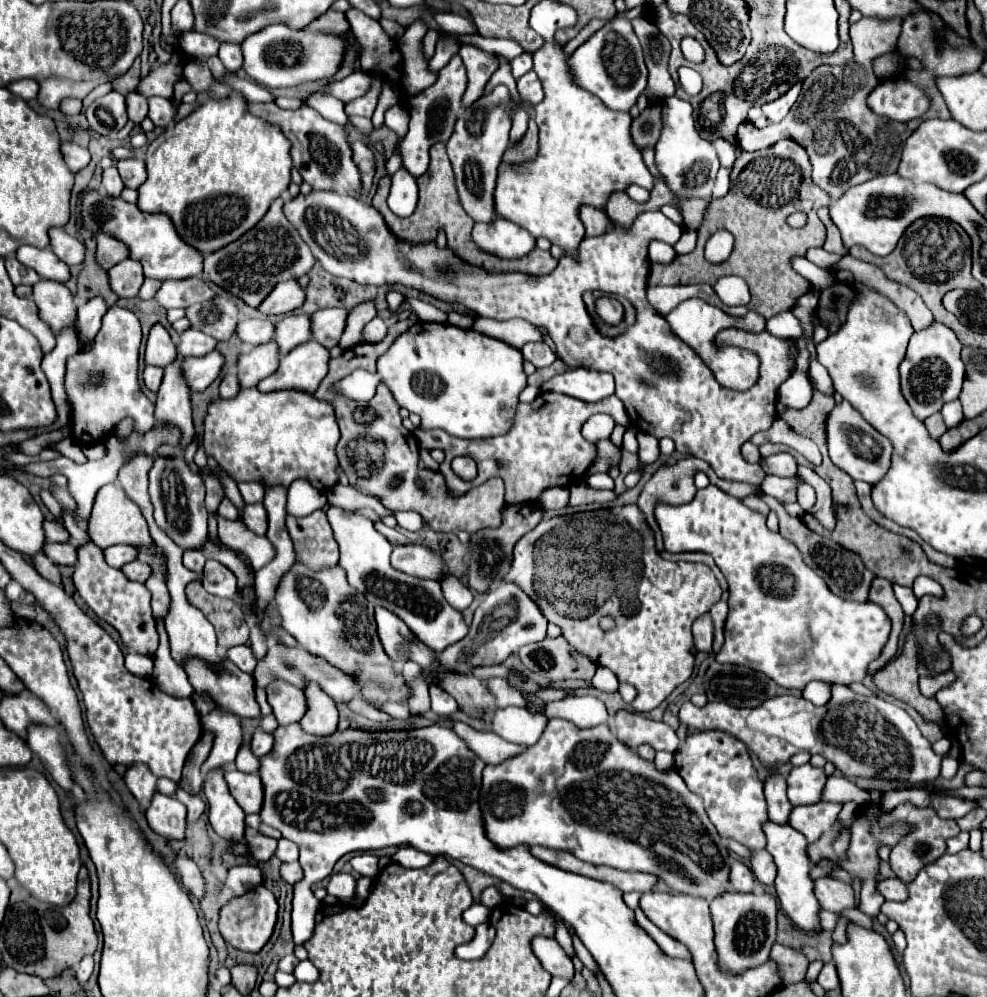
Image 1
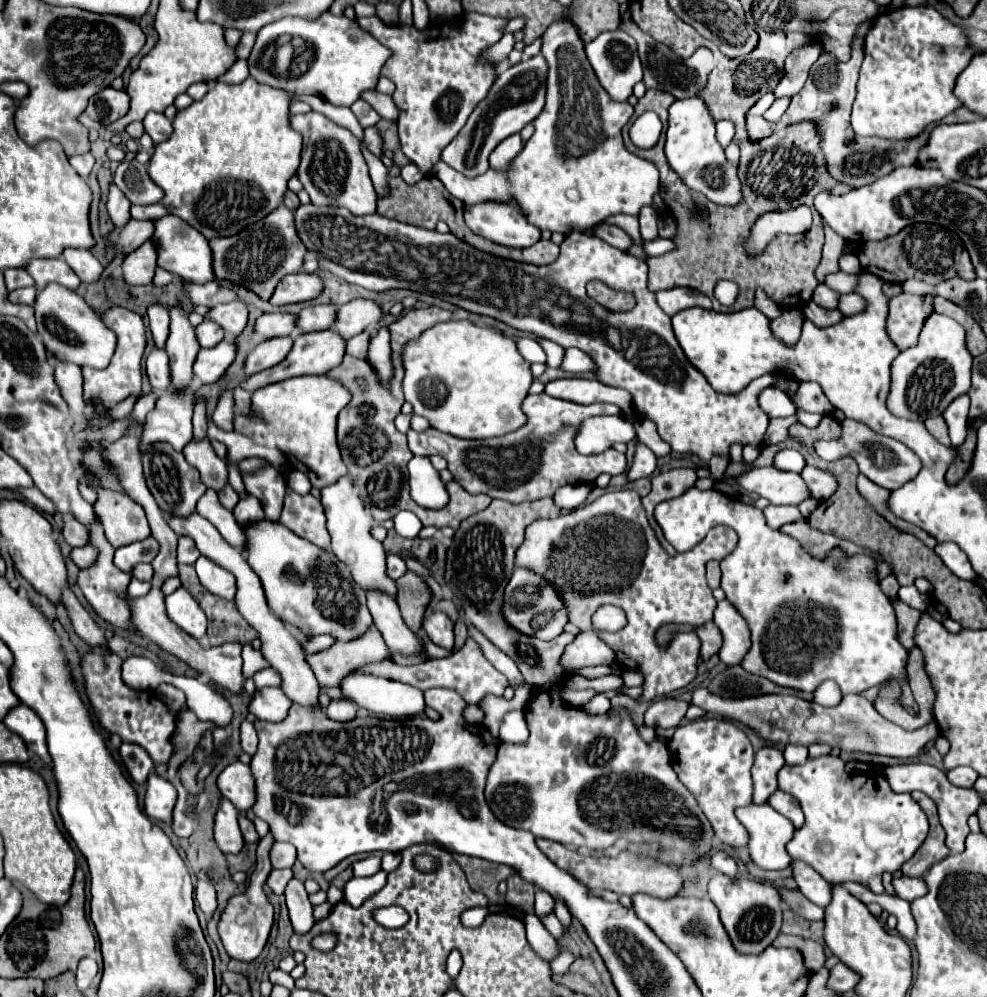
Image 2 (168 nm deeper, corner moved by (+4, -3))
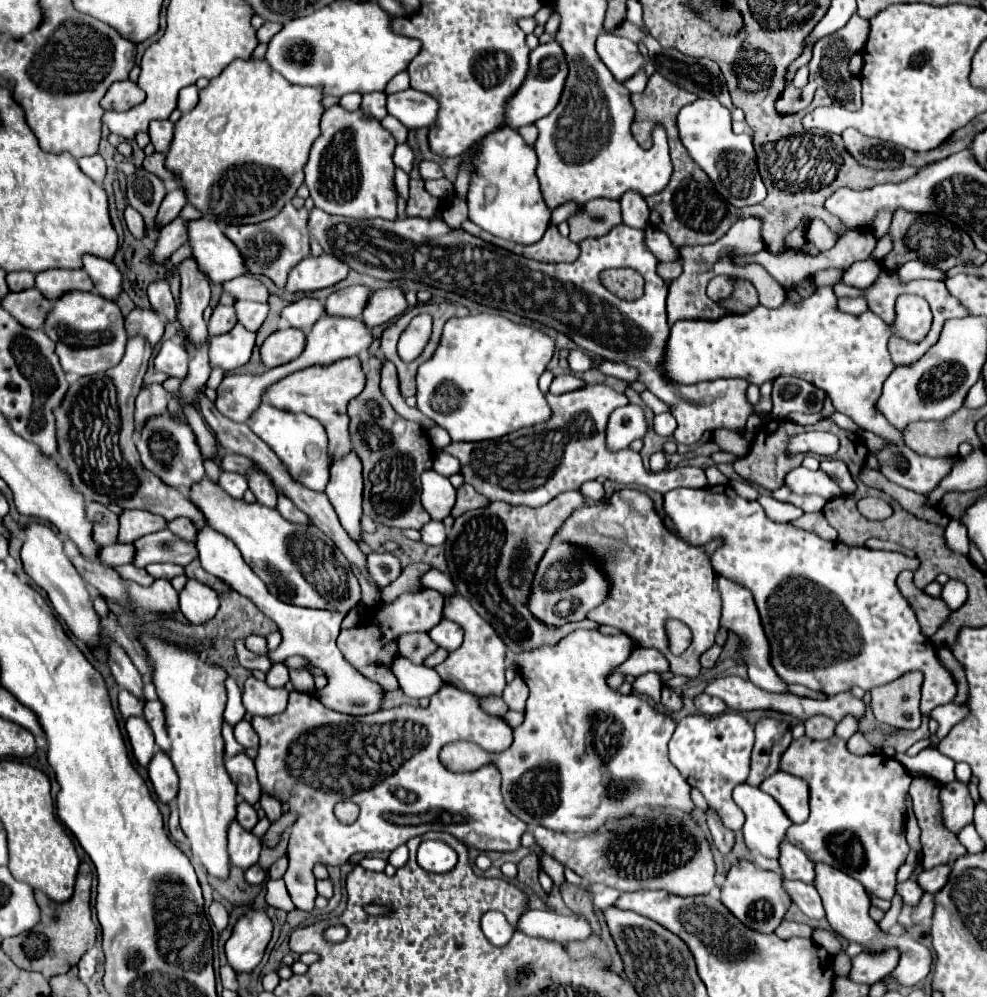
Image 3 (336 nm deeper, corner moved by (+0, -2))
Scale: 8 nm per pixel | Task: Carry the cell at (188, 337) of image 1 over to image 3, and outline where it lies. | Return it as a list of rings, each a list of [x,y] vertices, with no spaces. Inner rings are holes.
[[[216,306],[212,312],[212,318],[208,322],[208,334],[210,336],[220,336],[228,330],[232,330],[236,324],[236,314],[232,306]]]

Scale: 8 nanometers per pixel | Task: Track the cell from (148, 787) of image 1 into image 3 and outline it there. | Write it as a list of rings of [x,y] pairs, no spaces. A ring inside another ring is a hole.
[[[140,716],[140,718],[128,718],[126,732],[128,732],[128,740],[130,740],[132,754],[134,754],[136,762],[146,768],[150,764],[152,756],[156,754],[154,734],[152,734],[148,722],[144,720],[144,716]]]

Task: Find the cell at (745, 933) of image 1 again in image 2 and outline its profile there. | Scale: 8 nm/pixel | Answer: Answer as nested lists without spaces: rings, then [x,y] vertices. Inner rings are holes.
[[[718,873],[708,885],[708,897],[720,911],[720,919],[732,939],[732,945],[740,953],[762,953],[776,935],[780,933],[782,925],[782,909],[780,909],[780,895],[770,883],[754,881],[748,877],[728,877]]]

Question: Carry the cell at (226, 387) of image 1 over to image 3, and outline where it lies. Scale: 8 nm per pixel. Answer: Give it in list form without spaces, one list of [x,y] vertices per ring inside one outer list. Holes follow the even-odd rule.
[[[262,402],[256,408],[256,414],[250,416],[250,428],[278,454],[278,458],[286,464],[286,468],[298,482],[302,482],[310,490],[324,492],[328,484],[328,456],[326,456],[328,438],[320,422],[316,422],[308,414],[284,412]]]

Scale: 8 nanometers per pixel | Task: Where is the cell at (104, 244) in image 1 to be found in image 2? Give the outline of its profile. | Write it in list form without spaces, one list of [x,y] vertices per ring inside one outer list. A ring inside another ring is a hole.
[[[132,219],[122,233],[114,231],[110,235],[110,241],[116,245],[116,251],[124,251],[124,253],[132,253],[134,249],[138,249],[142,245],[142,241],[148,241],[154,233],[154,221],[136,221]]]

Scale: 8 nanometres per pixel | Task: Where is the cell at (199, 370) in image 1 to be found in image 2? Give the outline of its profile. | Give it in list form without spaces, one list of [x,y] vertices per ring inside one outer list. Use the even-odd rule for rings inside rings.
[[[226,337],[216,347],[200,349],[194,363],[194,375],[202,383],[214,383],[224,375],[224,371],[232,365],[234,359],[236,359],[236,343],[232,337]]]

